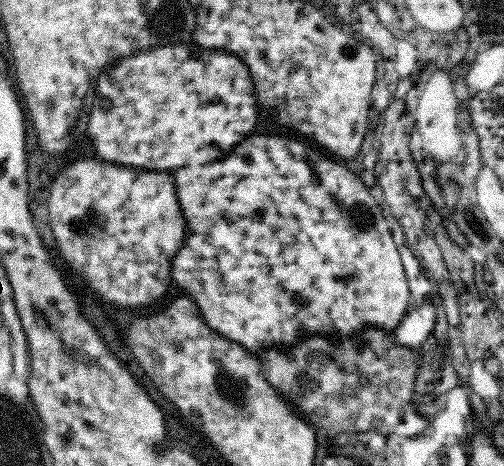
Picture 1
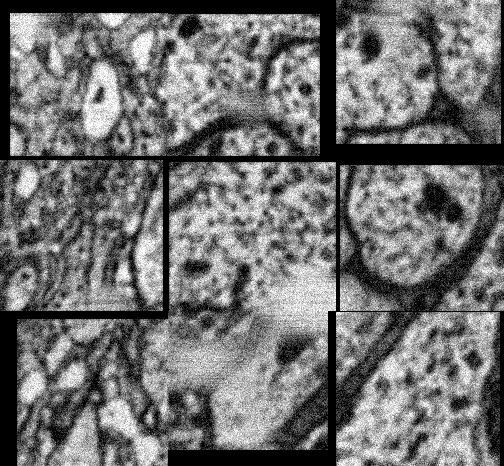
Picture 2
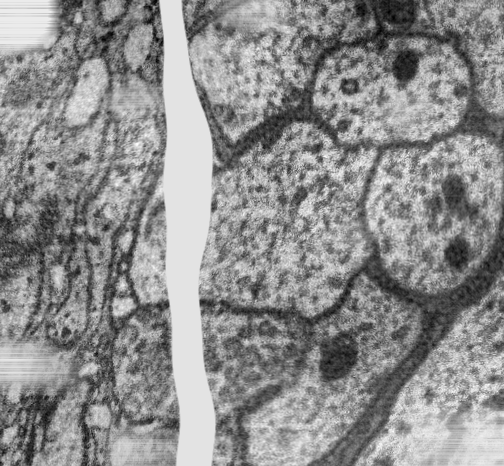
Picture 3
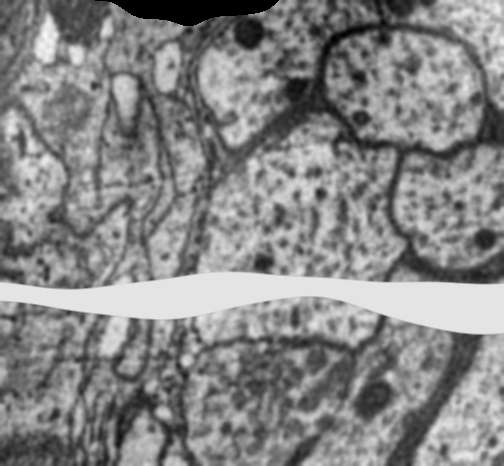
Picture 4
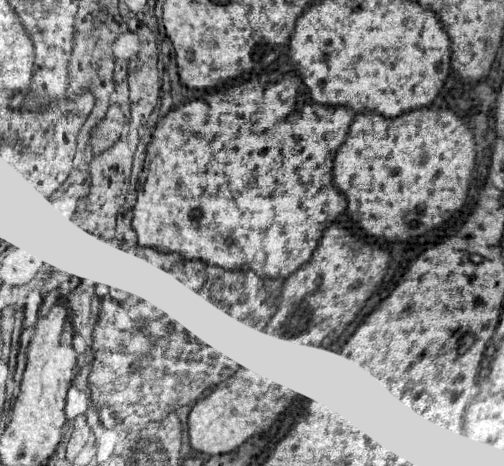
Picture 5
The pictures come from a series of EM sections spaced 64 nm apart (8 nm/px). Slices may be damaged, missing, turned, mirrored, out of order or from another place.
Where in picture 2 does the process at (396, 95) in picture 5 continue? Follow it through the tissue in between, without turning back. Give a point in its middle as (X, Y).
(358, 69)

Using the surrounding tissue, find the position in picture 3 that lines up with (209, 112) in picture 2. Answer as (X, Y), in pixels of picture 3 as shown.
(262, 114)

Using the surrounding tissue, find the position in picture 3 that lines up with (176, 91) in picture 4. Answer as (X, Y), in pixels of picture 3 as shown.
(143, 68)

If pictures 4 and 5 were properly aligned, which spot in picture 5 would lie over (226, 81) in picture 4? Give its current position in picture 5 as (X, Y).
(190, 27)

